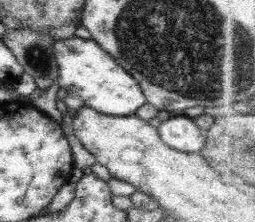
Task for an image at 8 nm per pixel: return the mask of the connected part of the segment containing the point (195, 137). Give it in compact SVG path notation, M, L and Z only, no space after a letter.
M191 113L161 121L156 129L162 144L176 152L199 153L205 143L205 133L196 127Z

